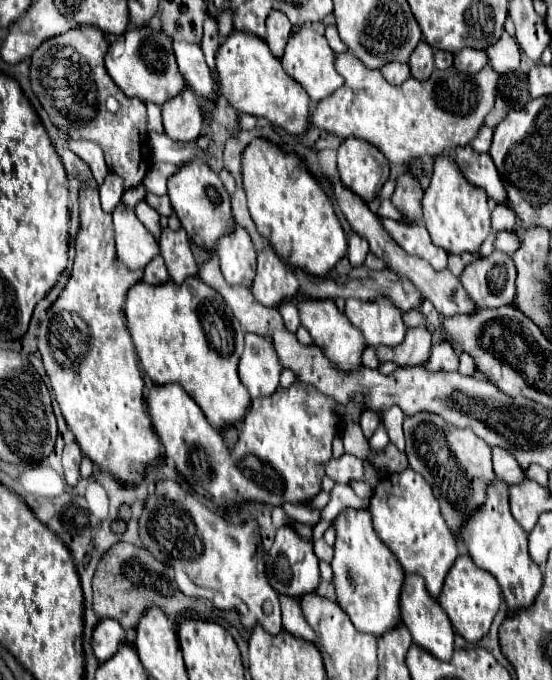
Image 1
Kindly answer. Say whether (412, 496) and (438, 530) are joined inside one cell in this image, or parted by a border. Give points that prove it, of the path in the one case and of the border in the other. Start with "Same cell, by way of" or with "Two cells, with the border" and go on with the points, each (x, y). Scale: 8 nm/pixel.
Same cell, by way of (438, 523)

